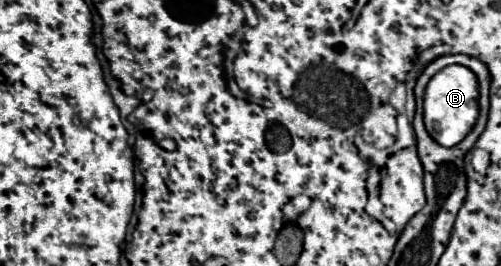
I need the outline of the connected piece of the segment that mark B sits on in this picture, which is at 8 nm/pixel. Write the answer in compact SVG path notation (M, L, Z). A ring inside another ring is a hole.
M449 65L439 71L425 89L425 127L429 135L443 147L461 143L479 117L479 79L465 65Z

